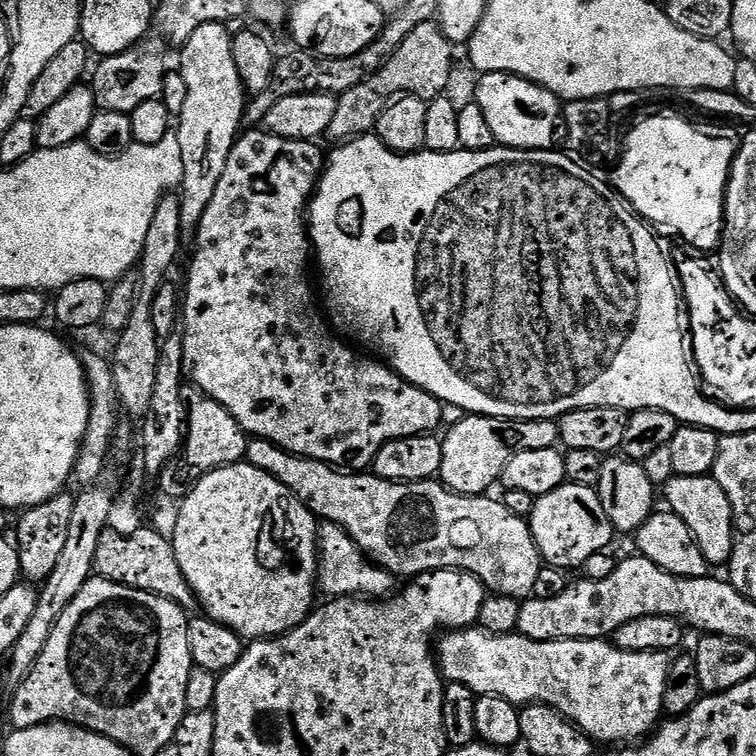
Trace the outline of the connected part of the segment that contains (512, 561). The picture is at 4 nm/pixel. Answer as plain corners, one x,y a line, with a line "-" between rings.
255,438
249,439
246,460
282,482
282,486
290,489
312,511
313,516
346,530
365,556
392,573
393,577
415,578
423,572
450,568
474,574
489,593
497,596
509,596
521,602
532,596
534,581
542,567
532,531
528,529
525,517
514,515
499,499
491,500
491,495
459,496
435,479
420,480
417,484
399,484
378,478
375,474
353,474
324,464
321,460
303,459
268,440

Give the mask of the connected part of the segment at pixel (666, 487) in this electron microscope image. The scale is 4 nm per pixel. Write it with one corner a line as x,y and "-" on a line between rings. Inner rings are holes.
711,474
707,476
672,476
662,485
662,500
667,507
686,526
690,526
690,534
698,542
702,554
707,558
709,565
727,565
732,556
732,547
736,537
736,527
732,524
730,498
726,498
726,490
718,486
718,482

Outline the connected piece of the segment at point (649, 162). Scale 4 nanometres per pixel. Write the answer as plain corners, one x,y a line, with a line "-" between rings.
652,116
634,125
632,133
627,133
622,155
614,168
614,187
628,201
632,211
649,225
661,224
677,232
685,240
685,245
693,244
700,252
708,252
711,248
713,251
719,245
724,230
724,197
737,151
737,145
732,145
726,137
707,136
688,120
679,120
676,116

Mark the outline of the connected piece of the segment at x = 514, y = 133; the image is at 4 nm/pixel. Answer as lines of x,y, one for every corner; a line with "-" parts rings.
486,72
479,79
474,103
480,107
482,114
486,114
486,123
490,130
494,130
497,145
505,149
525,150
548,150
555,145
552,143
556,140
556,127
560,124
560,97
509,72

